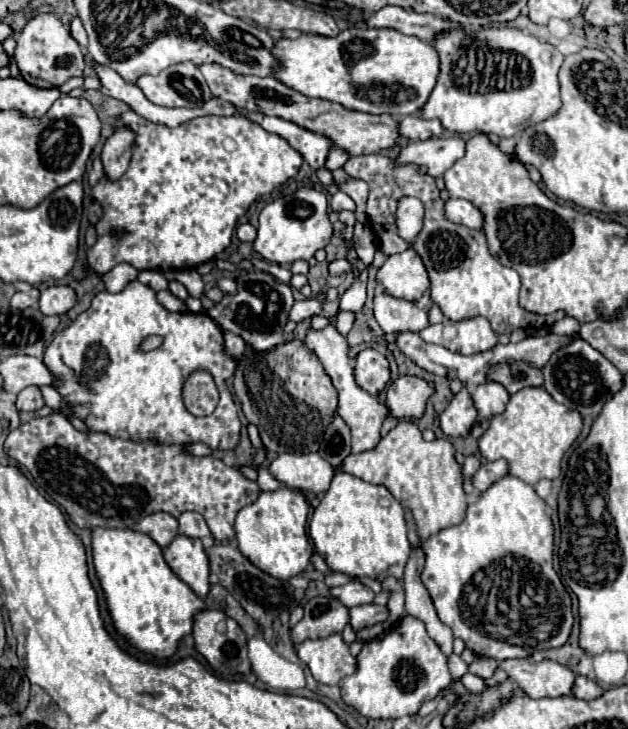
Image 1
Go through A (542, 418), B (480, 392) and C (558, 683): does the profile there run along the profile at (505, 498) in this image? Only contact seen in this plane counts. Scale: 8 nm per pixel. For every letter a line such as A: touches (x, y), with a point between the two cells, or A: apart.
A: touches (520, 478)
B: apart
C: touches (514, 657)

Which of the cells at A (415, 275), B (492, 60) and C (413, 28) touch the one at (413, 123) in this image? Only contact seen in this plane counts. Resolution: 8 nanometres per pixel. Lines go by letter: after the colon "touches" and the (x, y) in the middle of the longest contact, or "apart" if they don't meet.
A: apart
B: touches (431, 119)
C: apart

